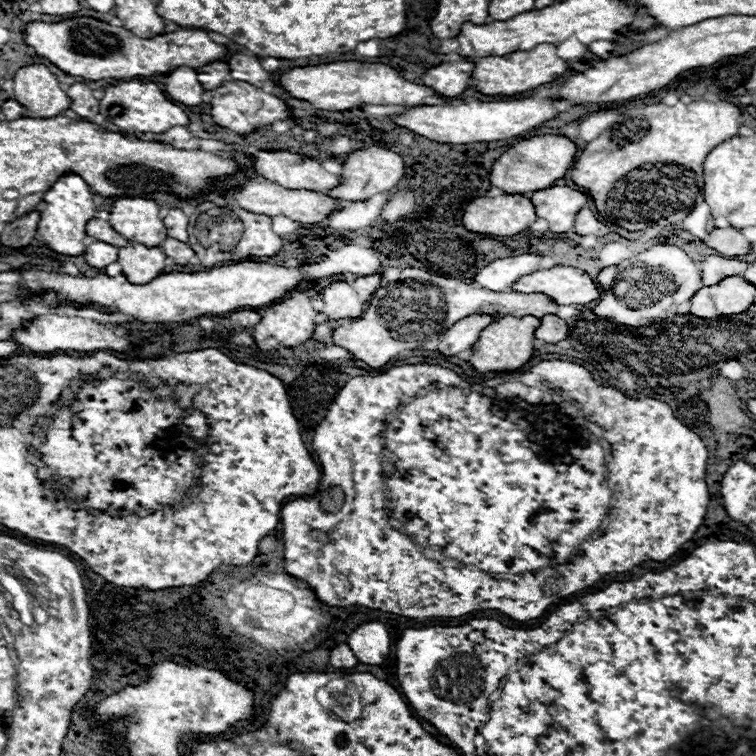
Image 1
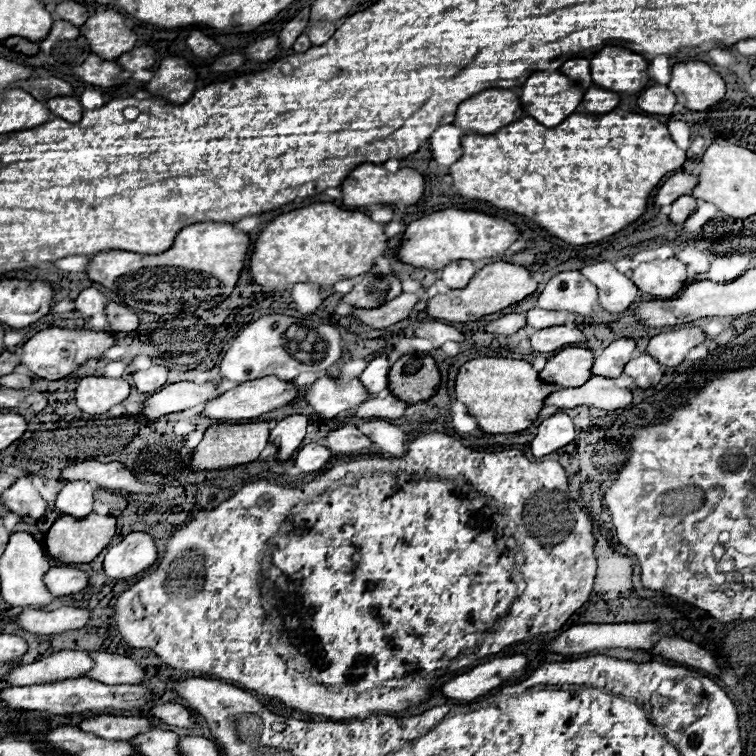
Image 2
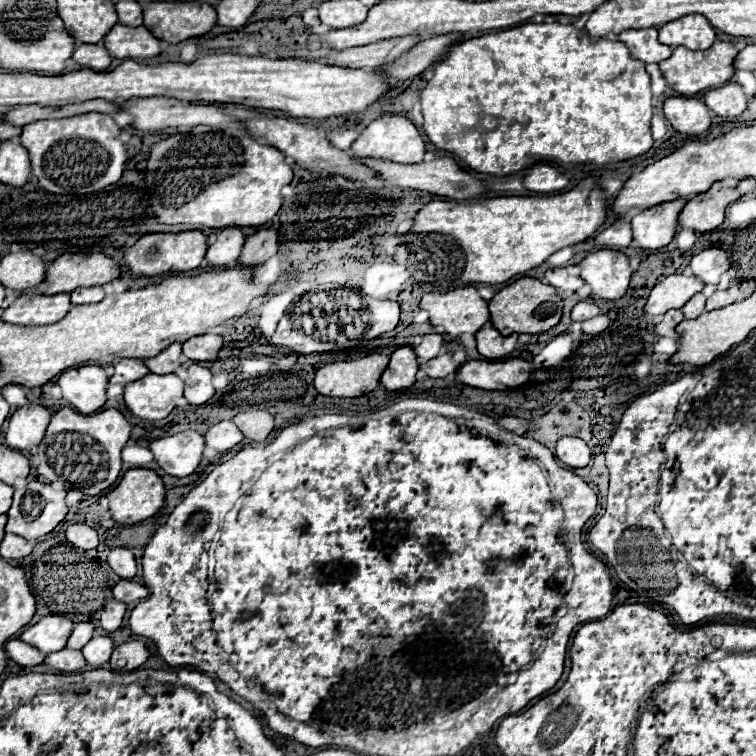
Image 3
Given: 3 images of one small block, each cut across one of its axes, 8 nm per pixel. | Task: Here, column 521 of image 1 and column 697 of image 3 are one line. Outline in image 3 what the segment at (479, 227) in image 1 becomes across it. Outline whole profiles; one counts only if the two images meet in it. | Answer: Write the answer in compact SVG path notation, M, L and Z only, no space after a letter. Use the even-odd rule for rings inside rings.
M718 182L708 190L708 192L702 192L698 194L696 198L688 200L686 206L682 208L680 216L678 216L678 228L692 228L694 232L710 232L714 228L718 228L722 222L724 222L724 212L726 212L726 206L736 202L740 198L740 194L734 190L734 188L722 188Z

